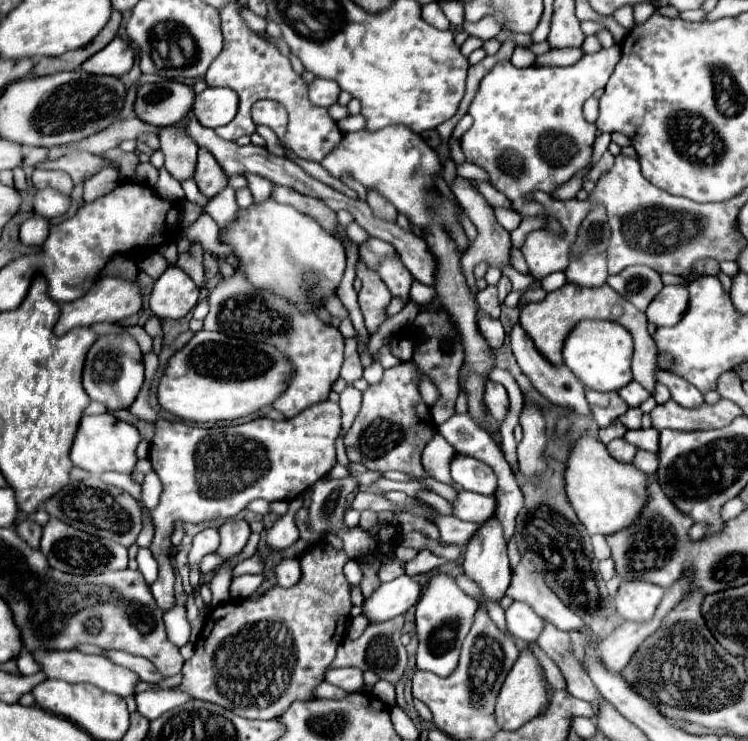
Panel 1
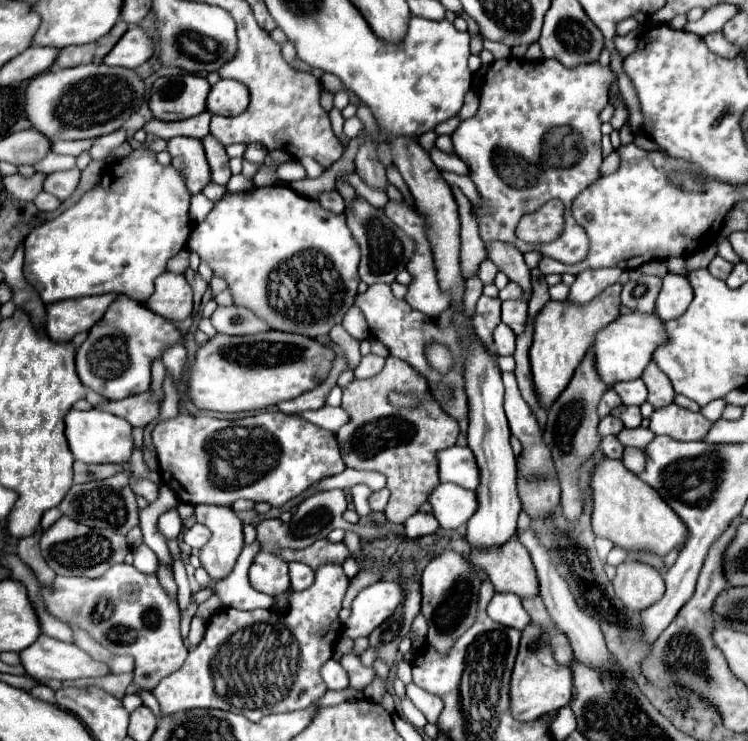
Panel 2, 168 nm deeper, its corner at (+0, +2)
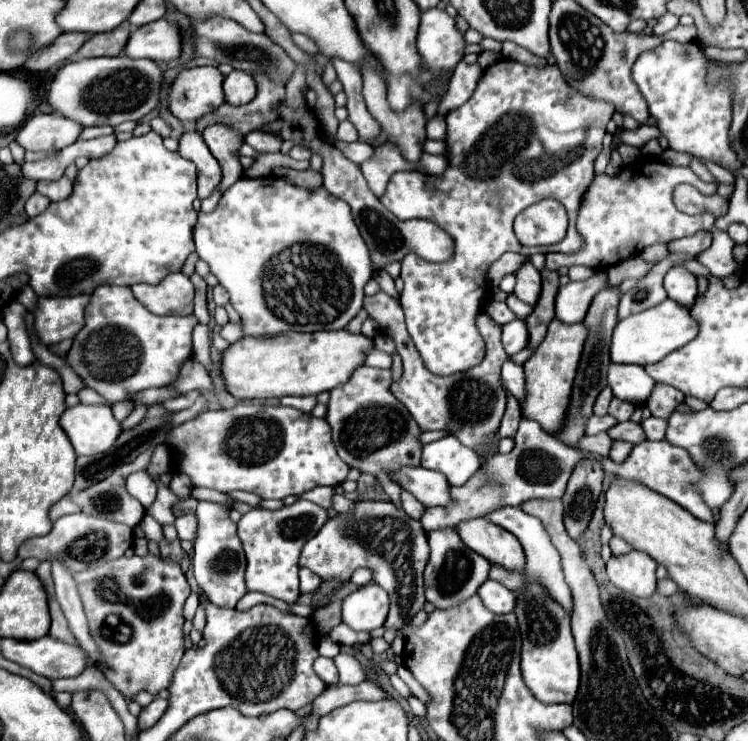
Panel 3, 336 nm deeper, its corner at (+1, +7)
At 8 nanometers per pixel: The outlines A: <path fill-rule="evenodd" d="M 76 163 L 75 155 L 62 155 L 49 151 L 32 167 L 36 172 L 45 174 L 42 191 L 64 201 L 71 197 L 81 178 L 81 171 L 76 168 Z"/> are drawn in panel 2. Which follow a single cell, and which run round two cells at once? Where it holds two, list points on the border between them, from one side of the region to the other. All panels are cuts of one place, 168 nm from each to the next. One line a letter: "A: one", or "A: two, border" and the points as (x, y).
A: two, border (75, 167), (52, 171), (45, 175)

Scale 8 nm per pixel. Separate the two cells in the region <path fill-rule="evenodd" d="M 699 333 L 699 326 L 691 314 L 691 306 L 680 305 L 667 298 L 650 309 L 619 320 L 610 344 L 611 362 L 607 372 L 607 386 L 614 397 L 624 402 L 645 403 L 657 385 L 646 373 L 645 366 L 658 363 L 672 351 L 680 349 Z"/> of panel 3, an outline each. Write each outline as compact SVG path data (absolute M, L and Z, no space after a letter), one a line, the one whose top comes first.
M667 298L659 305L618 321L613 330L609 349L611 362L642 365L642 367L658 363L672 351L693 341L697 333L699 333L699 326L692 318L691 306L680 305L672 298Z
M610 362L608 366L607 386L624 402L644 404L656 385L642 365Z

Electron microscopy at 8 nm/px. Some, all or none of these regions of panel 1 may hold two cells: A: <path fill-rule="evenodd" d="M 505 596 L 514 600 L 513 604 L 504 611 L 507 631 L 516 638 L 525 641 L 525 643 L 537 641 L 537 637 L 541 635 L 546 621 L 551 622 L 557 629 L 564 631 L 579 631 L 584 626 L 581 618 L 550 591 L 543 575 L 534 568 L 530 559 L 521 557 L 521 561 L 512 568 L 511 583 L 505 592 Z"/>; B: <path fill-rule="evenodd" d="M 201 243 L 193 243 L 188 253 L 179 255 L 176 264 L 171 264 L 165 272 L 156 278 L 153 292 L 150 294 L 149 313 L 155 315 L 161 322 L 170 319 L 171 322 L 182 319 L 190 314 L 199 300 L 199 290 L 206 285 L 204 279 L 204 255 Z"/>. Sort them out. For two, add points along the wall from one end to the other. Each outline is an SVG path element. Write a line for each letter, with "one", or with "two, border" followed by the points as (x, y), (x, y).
A: two, border (514, 601), (523, 601), (545, 621)
B: two, border (176, 264), (189, 276), (200, 288)

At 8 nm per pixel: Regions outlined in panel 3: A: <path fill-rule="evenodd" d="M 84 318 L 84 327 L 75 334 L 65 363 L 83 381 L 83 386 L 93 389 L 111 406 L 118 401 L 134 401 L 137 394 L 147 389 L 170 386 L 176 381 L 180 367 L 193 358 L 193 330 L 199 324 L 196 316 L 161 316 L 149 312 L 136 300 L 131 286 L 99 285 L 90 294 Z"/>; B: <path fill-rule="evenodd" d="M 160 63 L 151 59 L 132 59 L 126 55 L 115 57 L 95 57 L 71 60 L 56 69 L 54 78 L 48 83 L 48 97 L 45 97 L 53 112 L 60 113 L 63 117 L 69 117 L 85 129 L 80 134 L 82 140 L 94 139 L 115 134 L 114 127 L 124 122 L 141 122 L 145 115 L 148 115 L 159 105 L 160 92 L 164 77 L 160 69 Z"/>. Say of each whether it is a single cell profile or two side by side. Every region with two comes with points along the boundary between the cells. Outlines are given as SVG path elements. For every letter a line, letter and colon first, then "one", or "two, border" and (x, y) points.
A: one
B: two, border (85, 128), (91, 125), (110, 125), (113, 128)

